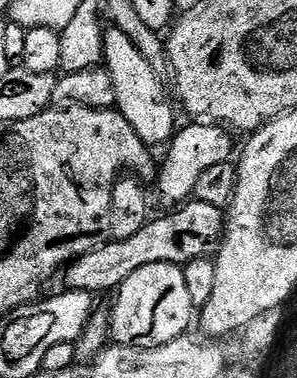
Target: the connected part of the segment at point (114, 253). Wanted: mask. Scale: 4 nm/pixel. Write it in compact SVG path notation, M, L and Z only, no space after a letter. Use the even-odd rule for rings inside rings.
M193 199L170 213L172 214L159 219L155 217L148 220L145 227L129 239L104 242L98 248L76 257L62 274L64 286L92 295L99 295L101 291L112 292L123 285L129 275L133 275L134 271L143 266L169 262L183 267L191 260L212 256L218 250L225 224L225 215L221 209Z

